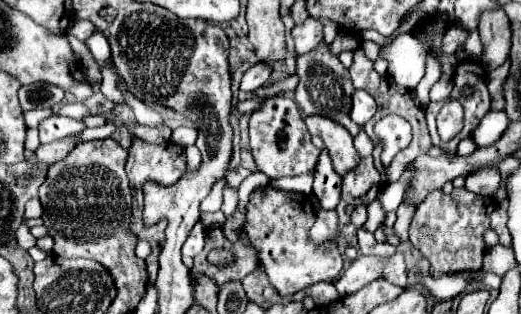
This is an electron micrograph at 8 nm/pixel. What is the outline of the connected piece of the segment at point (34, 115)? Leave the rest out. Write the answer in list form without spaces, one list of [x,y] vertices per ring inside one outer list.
[[[36,107],[24,113],[24,120],[28,128],[38,128],[40,122],[52,115],[52,110]]]

